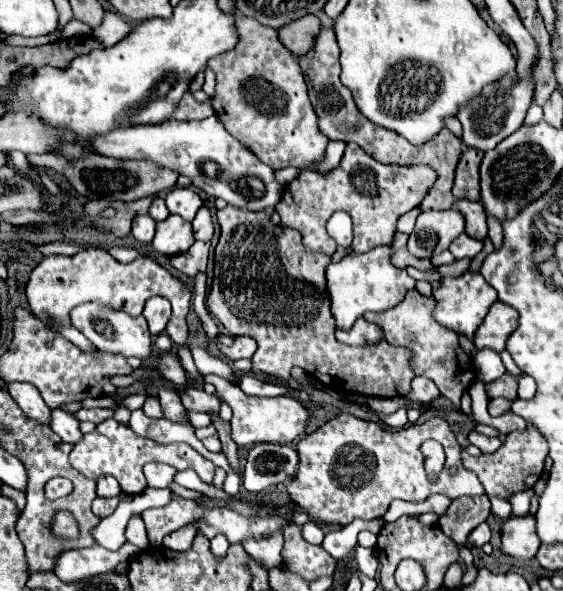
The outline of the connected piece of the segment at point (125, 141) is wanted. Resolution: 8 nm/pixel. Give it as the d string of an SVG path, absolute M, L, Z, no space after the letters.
M216 115L200 121L176 121L170 119L160 127L136 125L116 129L102 135L94 143L94 151L114 159L148 159L160 167L168 167L180 175L190 177L192 187L204 191L210 197L220 197L228 205L244 207L248 211L272 209L284 191L274 179L274 171L264 165L252 151L248 151L236 137L232 137Z

